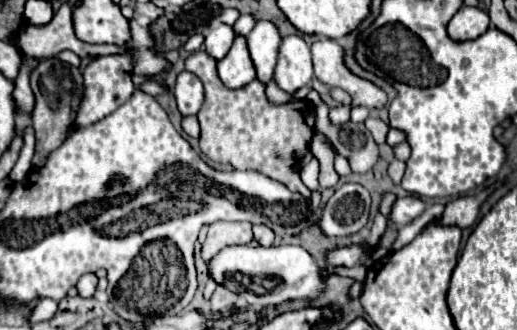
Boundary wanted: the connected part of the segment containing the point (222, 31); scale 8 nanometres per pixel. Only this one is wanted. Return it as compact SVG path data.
M215 24L209 34L205 36L205 52L213 58L213 60L223 60L223 56L227 56L231 44L235 40L235 32L231 26L227 24Z

